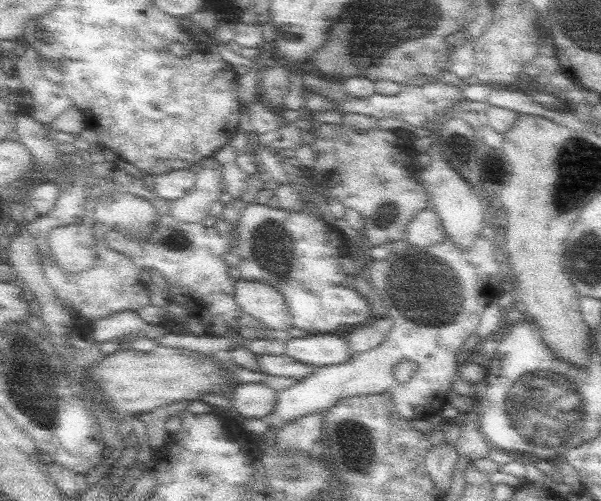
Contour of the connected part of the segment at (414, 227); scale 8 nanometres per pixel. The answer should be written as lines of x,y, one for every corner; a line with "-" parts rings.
430,206
412,219
406,239
417,250
436,246
446,237
442,219
438,216
436,209

